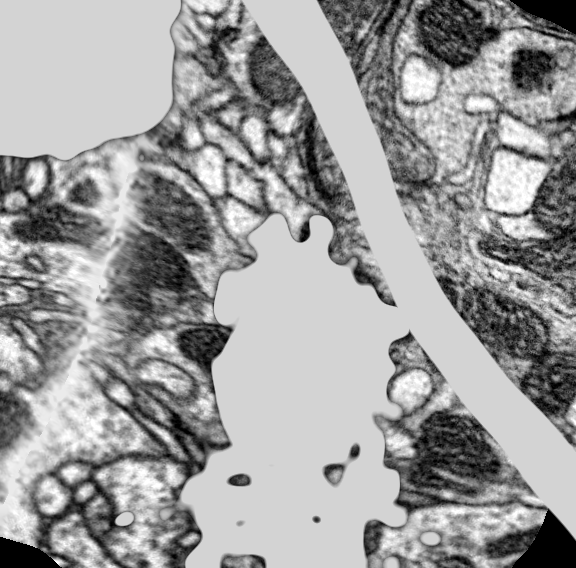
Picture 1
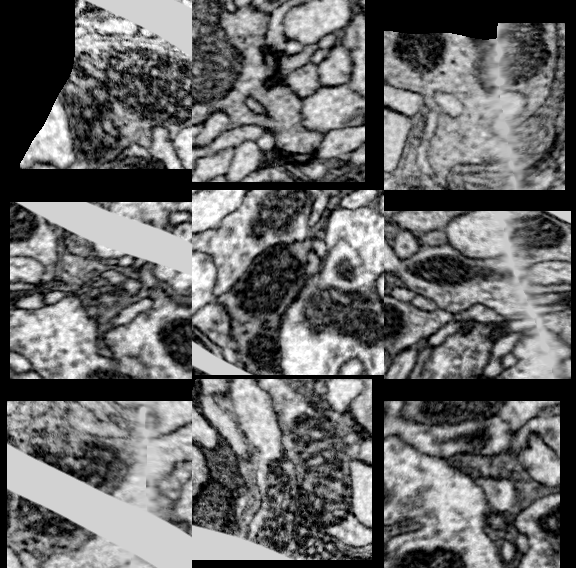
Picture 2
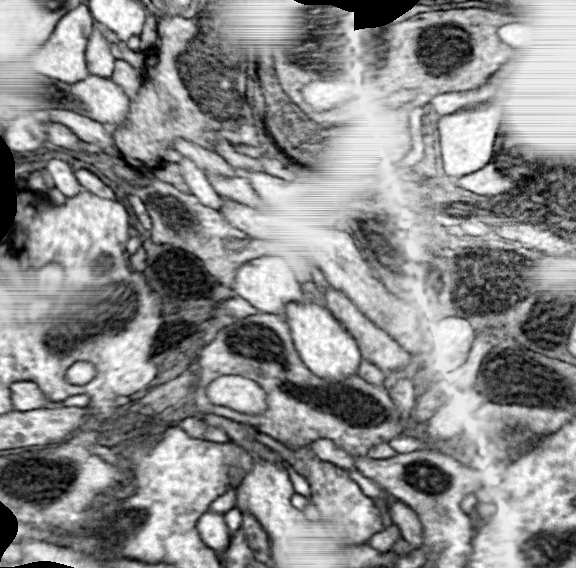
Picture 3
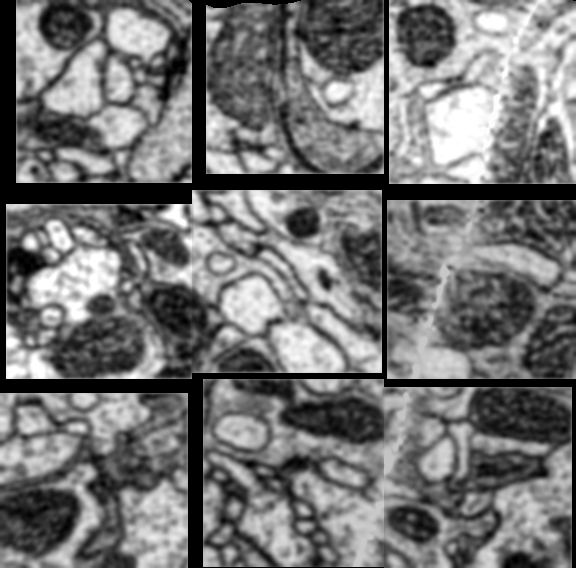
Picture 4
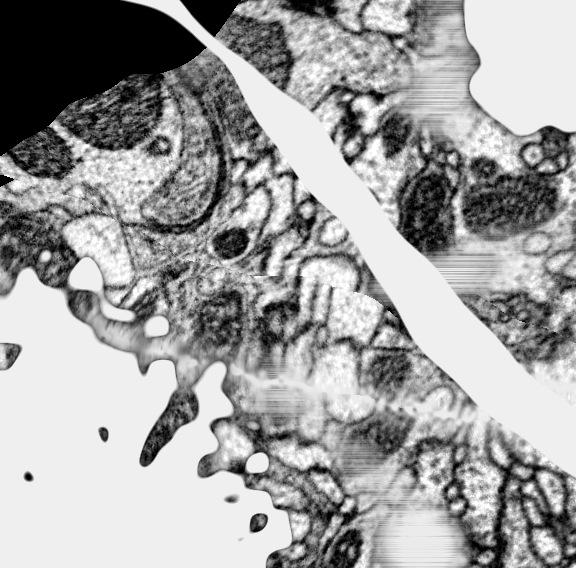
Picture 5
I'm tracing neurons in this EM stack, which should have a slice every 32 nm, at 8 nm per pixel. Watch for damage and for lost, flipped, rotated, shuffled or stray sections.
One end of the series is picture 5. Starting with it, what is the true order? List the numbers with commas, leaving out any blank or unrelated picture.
5, 4, 3, 2, 1

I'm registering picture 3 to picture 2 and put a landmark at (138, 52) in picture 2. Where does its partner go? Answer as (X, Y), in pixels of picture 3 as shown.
(512, 255)

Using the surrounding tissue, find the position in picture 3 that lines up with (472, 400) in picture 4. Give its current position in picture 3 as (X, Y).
(479, 369)

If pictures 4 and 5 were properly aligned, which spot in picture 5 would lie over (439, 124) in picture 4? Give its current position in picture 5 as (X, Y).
(114, 242)

